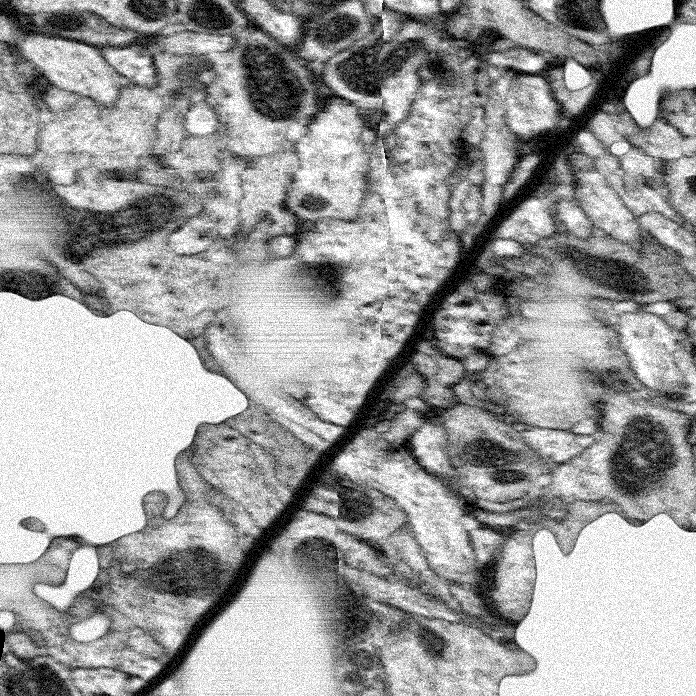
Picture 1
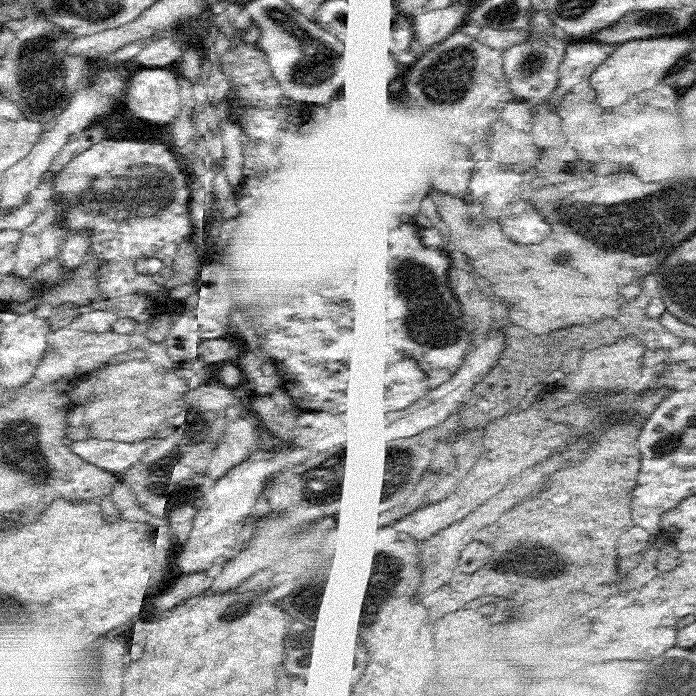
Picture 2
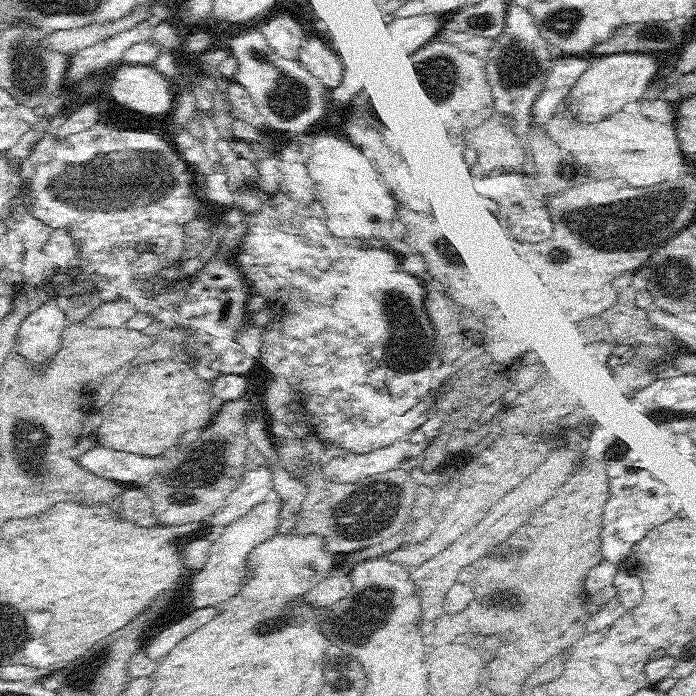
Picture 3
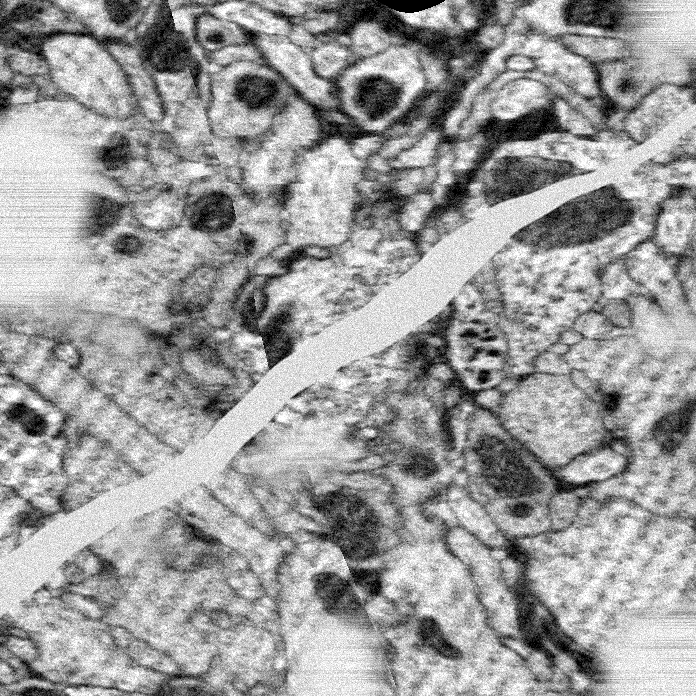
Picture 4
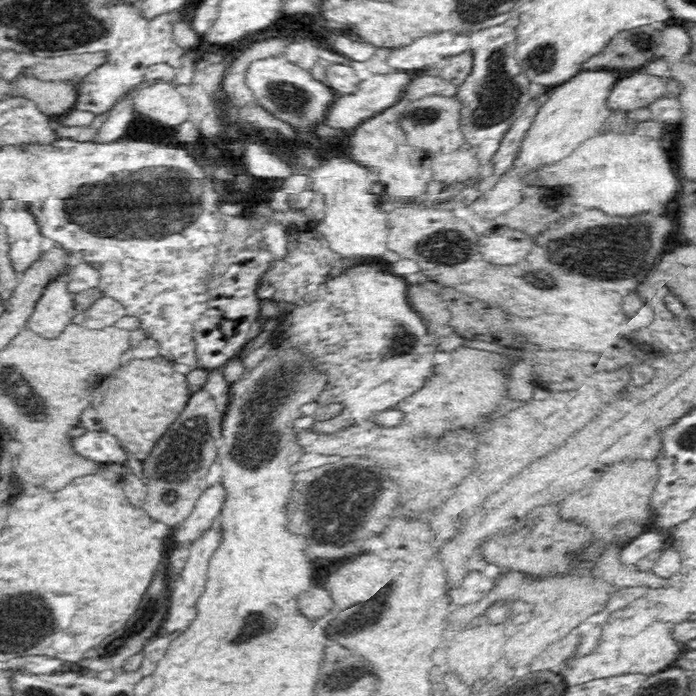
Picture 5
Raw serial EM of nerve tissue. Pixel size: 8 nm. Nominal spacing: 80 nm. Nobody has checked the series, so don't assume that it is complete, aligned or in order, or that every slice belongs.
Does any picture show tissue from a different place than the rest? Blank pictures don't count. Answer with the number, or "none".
none

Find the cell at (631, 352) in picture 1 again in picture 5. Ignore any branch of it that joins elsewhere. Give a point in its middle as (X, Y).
(56, 308)

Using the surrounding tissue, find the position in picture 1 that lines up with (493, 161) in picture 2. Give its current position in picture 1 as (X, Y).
(223, 171)

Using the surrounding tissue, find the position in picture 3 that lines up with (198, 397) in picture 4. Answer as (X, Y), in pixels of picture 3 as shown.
(485, 441)

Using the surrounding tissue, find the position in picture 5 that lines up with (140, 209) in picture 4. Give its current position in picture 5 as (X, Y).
(521, 244)

